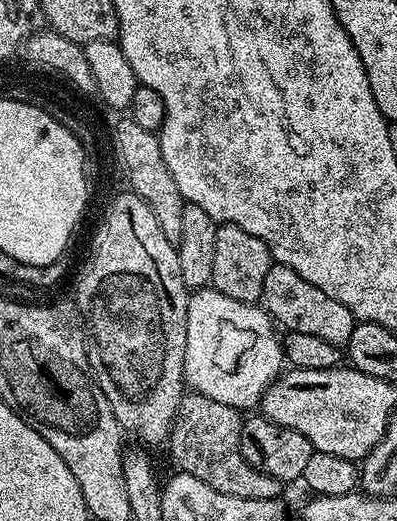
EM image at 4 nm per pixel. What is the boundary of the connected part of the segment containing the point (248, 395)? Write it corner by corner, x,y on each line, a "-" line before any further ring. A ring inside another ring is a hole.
196,288
189,293
186,308
186,356
184,380
189,391
218,400
218,404
230,404
241,412
257,409
270,384
280,377
286,366
284,344
278,327
263,305
230,300
215,288

